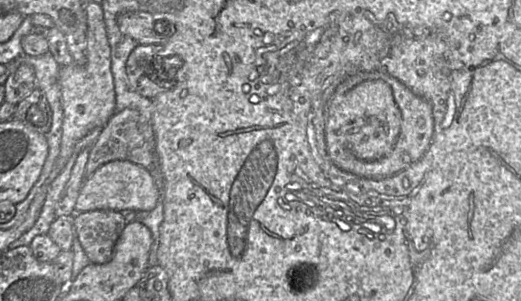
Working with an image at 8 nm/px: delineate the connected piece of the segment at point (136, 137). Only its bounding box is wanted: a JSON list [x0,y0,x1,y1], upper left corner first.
[84,108,156,179]

